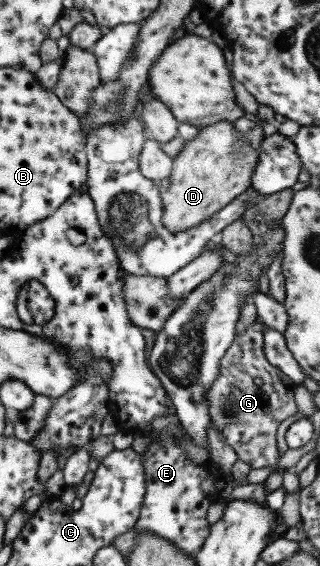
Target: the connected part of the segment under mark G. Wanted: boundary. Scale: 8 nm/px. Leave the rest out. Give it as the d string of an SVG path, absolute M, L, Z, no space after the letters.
M253 321L245 331L236 333L231 345L225 350L225 354L219 361L219 373L217 373L215 381L211 383L205 398L209 402L207 414L209 414L211 423L208 425L216 427L223 442L233 448L237 459L244 461L253 469L268 467L271 473L277 470L280 457L275 431L283 419L291 417L297 411L296 403L293 402L293 391L297 385L265 359L263 330L265 330L265 324Z

